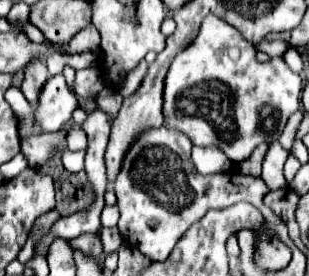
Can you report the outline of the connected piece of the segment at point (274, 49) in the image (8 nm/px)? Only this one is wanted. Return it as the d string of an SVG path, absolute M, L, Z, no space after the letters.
M262 41L260 45L258 45L258 49L260 51L266 51L270 57L284 57L284 53L290 49L290 45L288 43L282 43L282 41Z

